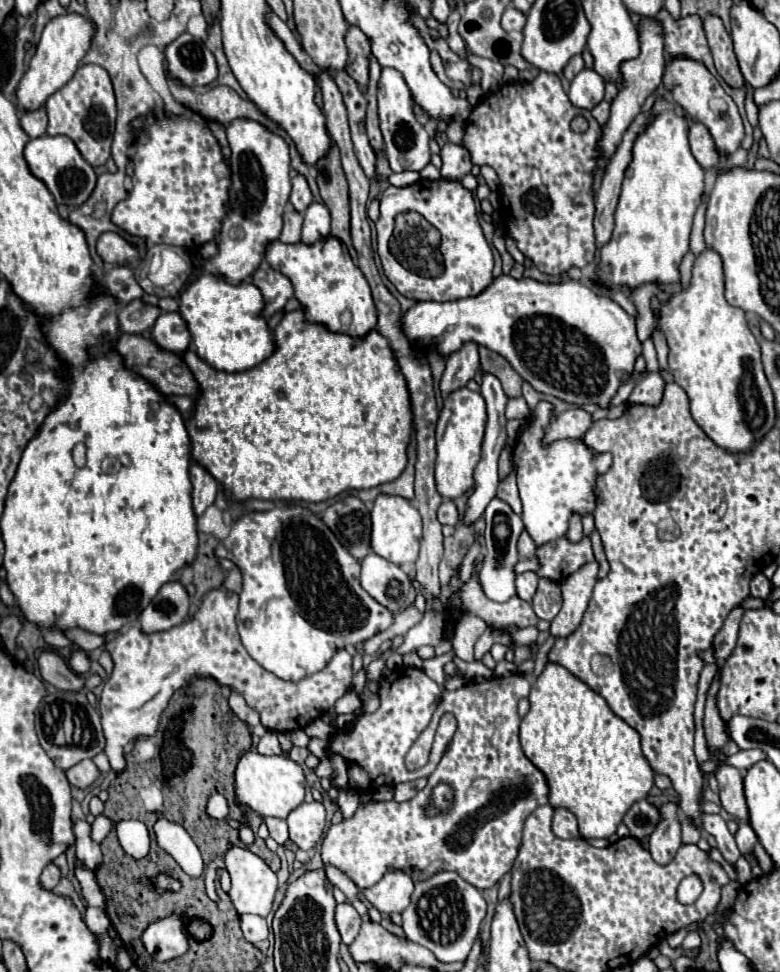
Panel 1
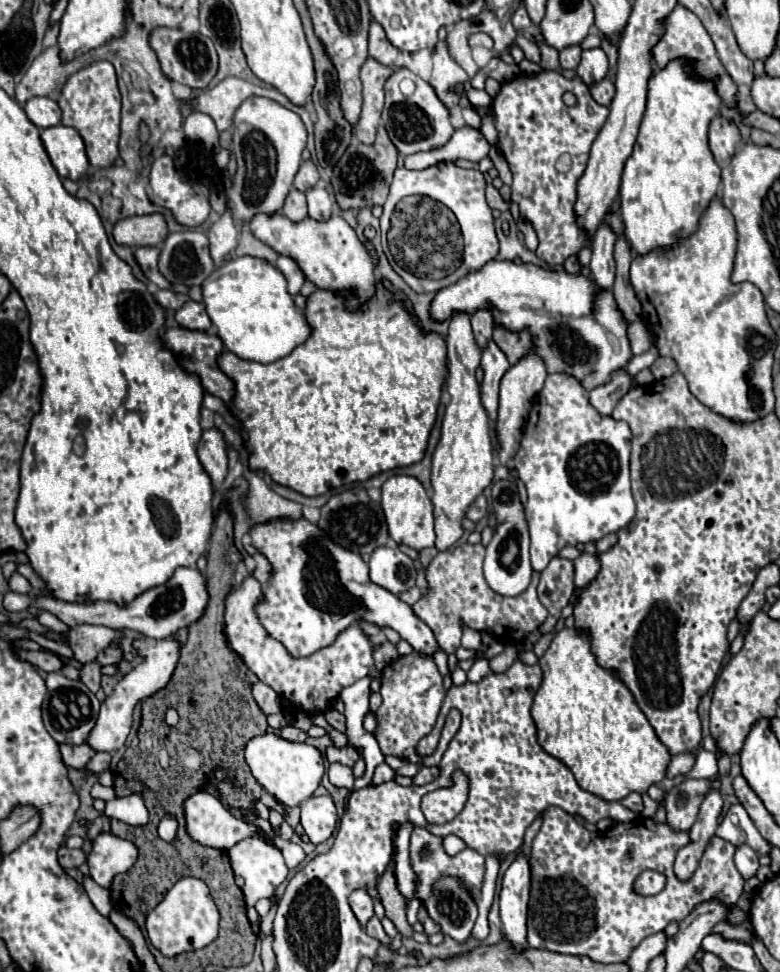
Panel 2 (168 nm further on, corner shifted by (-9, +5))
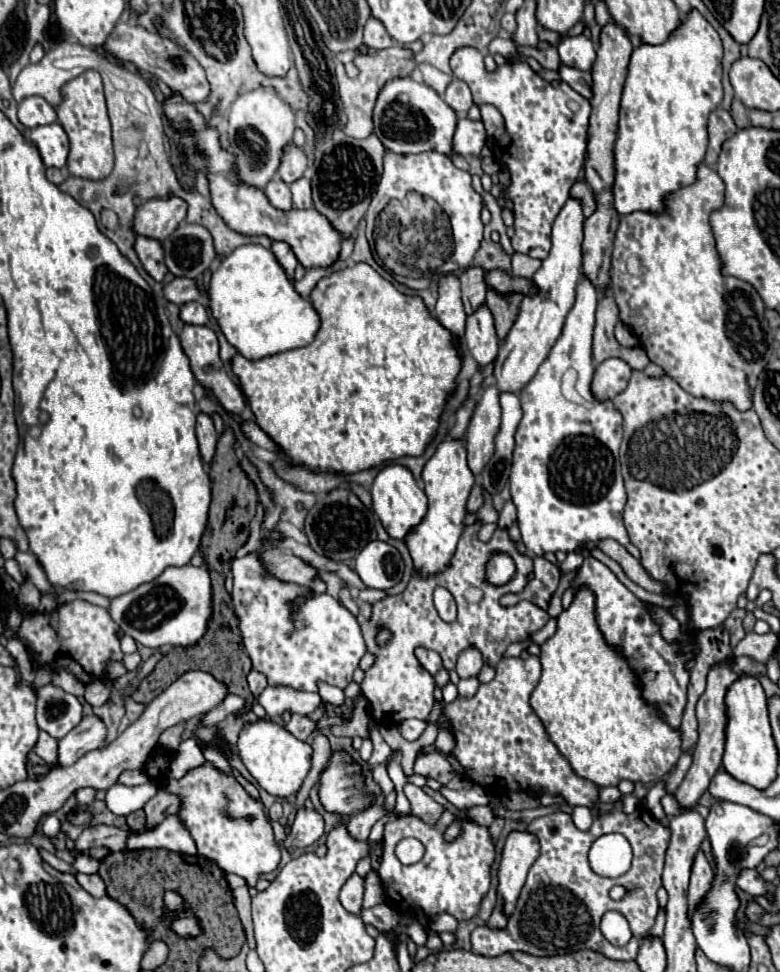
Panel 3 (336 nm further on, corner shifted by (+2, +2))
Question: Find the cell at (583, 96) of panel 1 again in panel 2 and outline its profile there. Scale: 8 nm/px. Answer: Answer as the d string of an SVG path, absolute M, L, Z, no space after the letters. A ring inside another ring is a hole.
M602 48L582 50L582 60L580 60L580 66L576 68L576 72L588 86L594 82L600 82L608 72L608 58L606 58L604 50Z

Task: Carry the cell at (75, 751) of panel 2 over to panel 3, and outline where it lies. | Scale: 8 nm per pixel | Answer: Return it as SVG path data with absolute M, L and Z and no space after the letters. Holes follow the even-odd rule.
M39 733L39 741L35 745L35 753L49 765L59 765L57 761L57 739L49 737L47 733Z

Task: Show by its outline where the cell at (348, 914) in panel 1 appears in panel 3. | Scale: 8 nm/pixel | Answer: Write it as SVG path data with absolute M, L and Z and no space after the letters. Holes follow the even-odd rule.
M355 873L341 889L339 901L349 913L361 913L361 903L363 903L363 879Z

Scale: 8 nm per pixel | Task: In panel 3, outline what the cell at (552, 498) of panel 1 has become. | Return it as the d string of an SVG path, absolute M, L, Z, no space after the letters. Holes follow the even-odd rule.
M581 275L581 281L577 285L577 299L575 299L575 305L573 309L569 311L567 319L565 319L565 325L563 325L563 333L561 337L557 339L557 343L553 345L549 357L543 361L543 365L539 367L539 371L535 373L533 381L529 381L529 385L525 385L525 389L521 389L519 393L519 399L521 399L521 409L523 409L523 419L517 427L517 433L515 433L515 451L513 451L513 463L511 463L511 497L513 497L513 503L517 507L517 523L519 523L519 531L521 531L521 541L523 545L527 547L529 553L537 555L537 557L543 557L547 551L577 551L577 549L583 549L587 543L597 543L601 539L615 539L619 541L625 549L629 549L629 553L633 553L633 557L639 557L637 553L637 547L631 545L627 533L625 533L625 527L623 527L623 509L625 509L625 487L623 487L623 479L621 479L621 465L619 465L619 445L621 445L621 415L617 413L617 409L613 407L611 401L597 401L591 391L589 391L589 385L591 385L591 379L593 379L593 363L591 363L591 337L593 337L593 325L595 325L595 307L597 307L597 287L591 283L591 279L587 275ZM573 369L577 373L577 381L575 381L575 389L579 393L579 397L583 399L583 403L573 403L573 401L567 401L561 393L561 381L563 381L563 373Z

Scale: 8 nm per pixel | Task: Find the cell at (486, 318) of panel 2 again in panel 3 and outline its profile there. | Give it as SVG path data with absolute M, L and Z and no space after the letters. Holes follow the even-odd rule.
M471 267L461 275L461 293L463 293L463 305L467 315L475 313L485 303L487 287L483 283L483 273L485 271L479 267Z

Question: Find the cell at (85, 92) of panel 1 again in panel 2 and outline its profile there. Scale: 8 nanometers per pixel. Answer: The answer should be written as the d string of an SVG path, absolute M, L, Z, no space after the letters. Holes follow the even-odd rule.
M106 60L94 62L76 74L72 74L62 86L58 106L62 108L62 124L72 126L80 132L86 144L86 156L90 166L108 168L118 158L120 138L120 92L116 84L114 66Z

